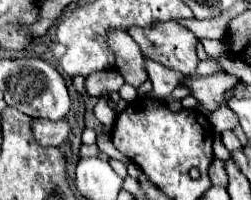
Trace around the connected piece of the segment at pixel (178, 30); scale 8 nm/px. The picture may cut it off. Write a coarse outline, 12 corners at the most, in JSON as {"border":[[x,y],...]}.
{"border":[[180,23],[130,29],[144,57],[184,75],[198,37]]}

